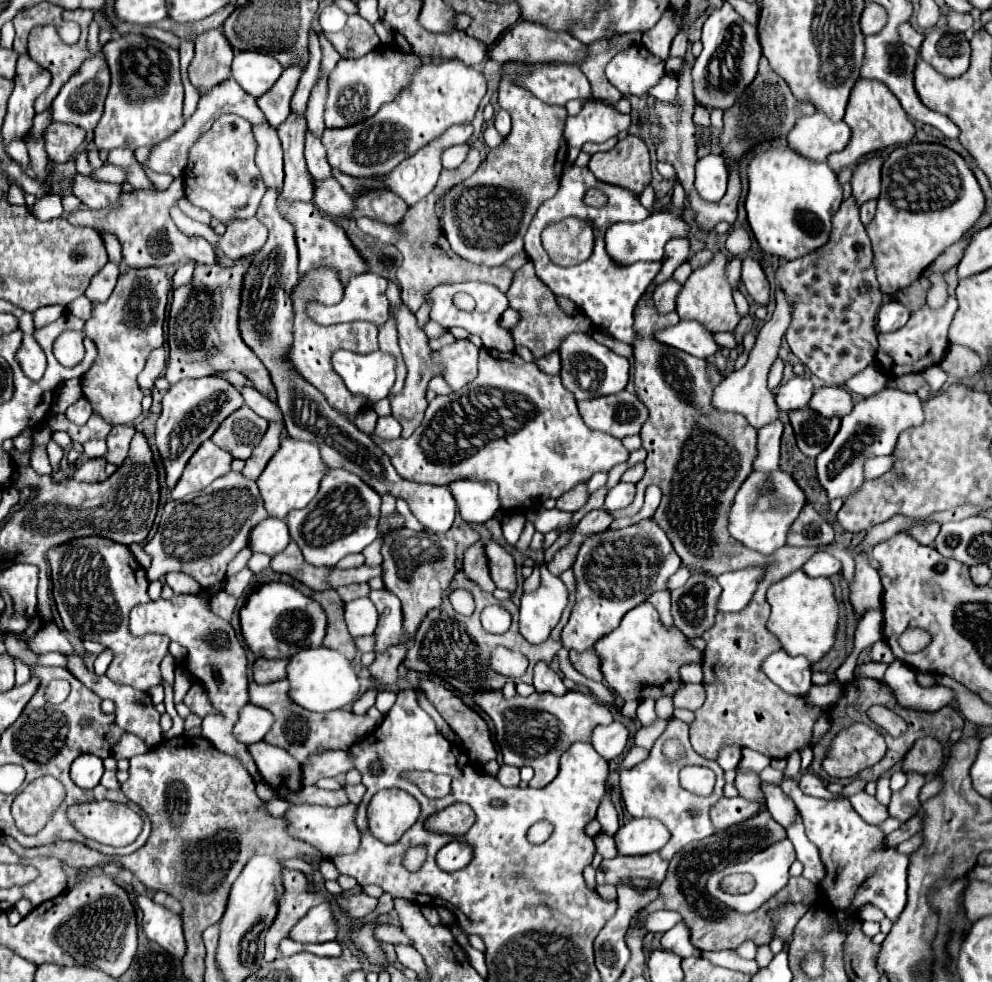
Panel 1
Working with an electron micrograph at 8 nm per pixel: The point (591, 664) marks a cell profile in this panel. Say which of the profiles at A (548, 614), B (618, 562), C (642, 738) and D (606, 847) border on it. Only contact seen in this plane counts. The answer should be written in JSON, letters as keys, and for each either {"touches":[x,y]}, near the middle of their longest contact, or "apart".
{"A":"apart","B":{"touches":[580,650]},"C":"apart","D":"apart"}

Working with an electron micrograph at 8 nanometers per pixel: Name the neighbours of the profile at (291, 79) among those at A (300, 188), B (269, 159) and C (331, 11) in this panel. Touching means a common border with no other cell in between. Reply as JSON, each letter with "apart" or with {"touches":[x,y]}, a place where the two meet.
{"A":{"touches":[283,122]},"B":{"touches":[270,126]},"C":"apart"}

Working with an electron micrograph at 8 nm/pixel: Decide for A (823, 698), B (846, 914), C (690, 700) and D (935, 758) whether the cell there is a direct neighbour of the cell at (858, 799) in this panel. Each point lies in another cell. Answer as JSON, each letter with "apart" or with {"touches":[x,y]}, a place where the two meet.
{"A":"apart","B":{"touches":[859,814]},"C":"apart","D":"apart"}

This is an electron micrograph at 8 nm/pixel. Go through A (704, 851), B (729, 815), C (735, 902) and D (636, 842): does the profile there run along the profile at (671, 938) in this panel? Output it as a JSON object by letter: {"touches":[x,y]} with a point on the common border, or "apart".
{"A":{"touches":[690,937]},"B":"apart","C":"apart","D":"apart"}

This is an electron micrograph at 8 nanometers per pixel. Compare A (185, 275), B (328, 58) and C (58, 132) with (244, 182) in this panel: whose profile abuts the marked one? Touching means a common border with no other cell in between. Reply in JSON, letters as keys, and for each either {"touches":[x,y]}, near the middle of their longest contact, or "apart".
{"A":"apart","B":"apart","C":"apart"}

